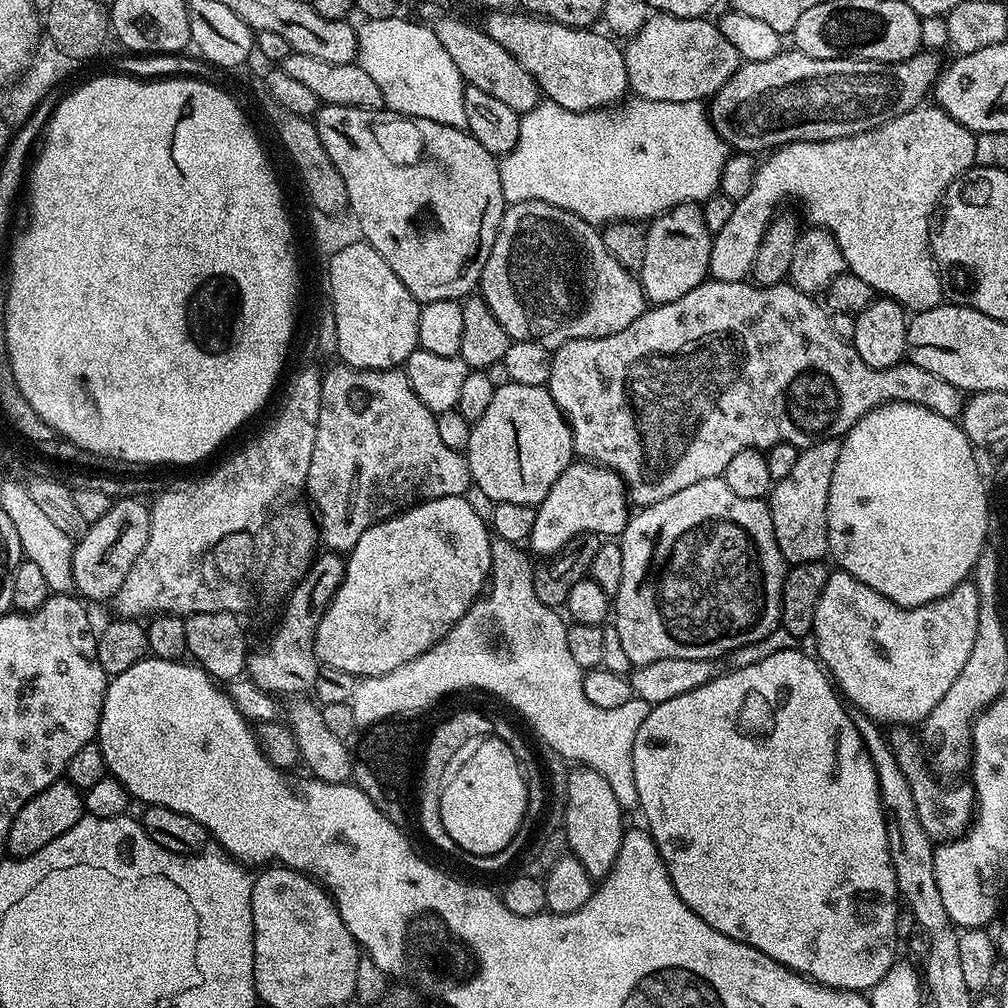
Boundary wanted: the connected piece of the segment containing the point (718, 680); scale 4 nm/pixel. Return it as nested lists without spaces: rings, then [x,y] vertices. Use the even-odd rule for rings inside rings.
[[[782,650],[745,669],[728,670],[725,676],[724,673],[718,674],[706,682],[706,686],[690,690],[690,694],[678,694],[678,698],[670,698],[670,702],[652,706],[634,741],[633,768],[638,808],[640,812],[644,811],[643,823],[658,846],[658,854],[666,866],[670,882],[674,882],[674,890],[678,890],[678,898],[682,898],[682,902],[686,902],[686,906],[702,918],[702,922],[714,926],[714,930],[726,934],[726,938],[734,938],[746,946],[754,946],[754,950],[762,950],[762,954],[774,958],[774,962],[827,988],[867,993],[898,959],[898,893],[888,849],[888,822],[880,801],[878,778],[852,721],[852,712],[844,709],[845,701],[821,661],[812,656],[811,660],[802,651]]]

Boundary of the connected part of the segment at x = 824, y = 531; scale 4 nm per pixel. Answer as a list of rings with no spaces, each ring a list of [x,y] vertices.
[[[839,439],[823,440],[801,450],[798,454],[798,462],[794,462],[790,474],[786,474],[786,478],[777,480],[772,485],[772,491],[767,497],[766,503],[774,522],[774,538],[778,542],[778,550],[784,555],[784,559],[789,565],[824,560],[829,555],[828,491],[830,490],[830,478],[834,478],[834,466],[838,466],[840,445]]]

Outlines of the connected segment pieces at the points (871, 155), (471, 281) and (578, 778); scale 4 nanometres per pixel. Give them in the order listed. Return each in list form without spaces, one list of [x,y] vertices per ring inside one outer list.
[[[938,106],[928,107],[915,108],[890,122],[886,122],[880,128],[871,128],[853,136],[843,136],[837,140],[803,140],[793,144],[782,144],[779,148],[769,151],[767,153],[768,160],[761,159],[759,161],[754,174],[754,186],[750,186],[746,198],[735,201],[733,214],[727,219],[726,226],[723,226],[722,230],[712,237],[712,253],[710,254],[710,266],[708,267],[711,279],[721,280],[722,282],[744,280],[752,271],[752,263],[754,262],[754,254],[758,250],[758,242],[762,242],[762,234],[766,234],[768,224],[774,219],[772,207],[775,204],[782,203],[783,200],[800,199],[804,203],[805,210],[808,211],[807,223],[818,228],[824,228],[832,235],[834,242],[838,242],[838,250],[842,250],[842,258],[847,271],[852,272],[858,278],[862,278],[862,282],[866,282],[872,287],[873,293],[890,300],[897,300],[905,310],[912,314],[925,312],[942,303],[946,296],[946,288],[942,283],[940,273],[936,270],[936,262],[932,259],[932,246],[928,242],[928,233],[932,230],[932,217],[938,211],[938,205],[944,198],[944,191],[955,180],[961,179],[968,169],[976,164],[976,136],[966,126],[962,126],[957,120],[950,118],[950,114],[946,114]]]
[[[324,104],[317,107],[314,123],[322,146],[326,148],[326,152],[330,156],[330,162],[337,168],[338,174],[342,176],[342,180],[346,184],[347,207],[350,212],[353,212],[351,215],[354,217],[359,235],[370,247],[378,250],[378,254],[382,254],[382,258],[386,258],[390,270],[394,270],[394,274],[398,274],[402,286],[406,286],[406,290],[410,290],[410,294],[421,305],[443,300],[463,301],[479,285],[480,275],[486,266],[486,258],[490,258],[490,246],[494,246],[498,226],[504,217],[506,201],[502,194],[502,178],[497,157],[493,156],[490,150],[486,150],[486,146],[482,146],[482,142],[478,142],[472,137],[471,132],[463,128],[430,122],[426,118],[402,116],[391,110]]]
[[[573,767],[568,776],[568,797],[564,800],[564,824],[562,830],[568,839],[568,852],[586,866],[586,874],[599,882],[614,866],[614,858],[622,846],[626,831],[625,813],[614,796],[610,782],[592,768]]]

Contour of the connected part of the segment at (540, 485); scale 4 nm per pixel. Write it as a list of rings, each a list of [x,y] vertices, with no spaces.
[[[504,382],[497,387],[490,407],[471,425],[466,449],[472,483],[497,504],[541,504],[550,486],[573,463],[572,431],[543,384],[526,386]]]

